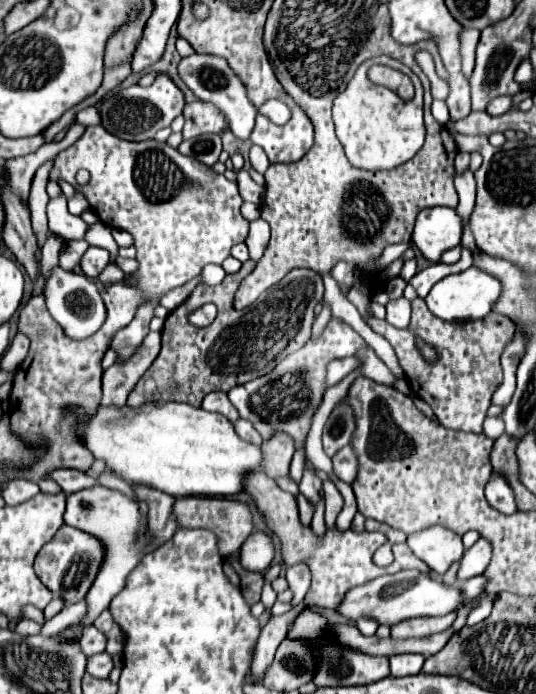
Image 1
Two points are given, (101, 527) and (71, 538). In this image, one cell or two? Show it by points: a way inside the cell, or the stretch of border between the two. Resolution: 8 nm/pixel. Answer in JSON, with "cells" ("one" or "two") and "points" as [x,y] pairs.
{"cells":"two","points":[[64,523],[93,534],[93,536],[97,536],[99,540],[105,543],[105,561],[102,563],[100,572],[97,574],[85,599]]}

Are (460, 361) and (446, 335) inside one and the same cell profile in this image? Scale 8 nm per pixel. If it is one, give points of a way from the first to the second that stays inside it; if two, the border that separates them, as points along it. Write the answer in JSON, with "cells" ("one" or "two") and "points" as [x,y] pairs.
{"cells":"one","points":[[449,343]]}

